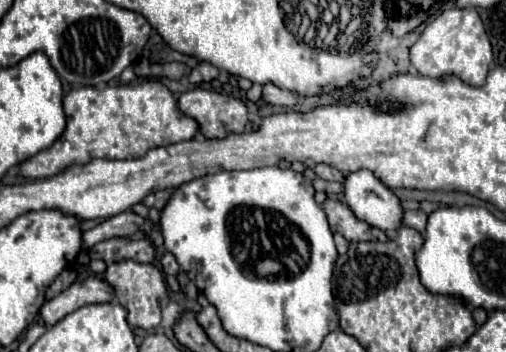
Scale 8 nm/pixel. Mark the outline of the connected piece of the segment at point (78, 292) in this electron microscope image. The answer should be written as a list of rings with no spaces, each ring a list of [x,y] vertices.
[[[86,276],[82,280],[76,280],[70,288],[54,296],[52,300],[46,300],[40,308],[40,318],[42,322],[50,328],[58,320],[62,320],[66,314],[86,306],[86,304],[96,304],[96,302],[110,302],[112,288],[98,276]]]

